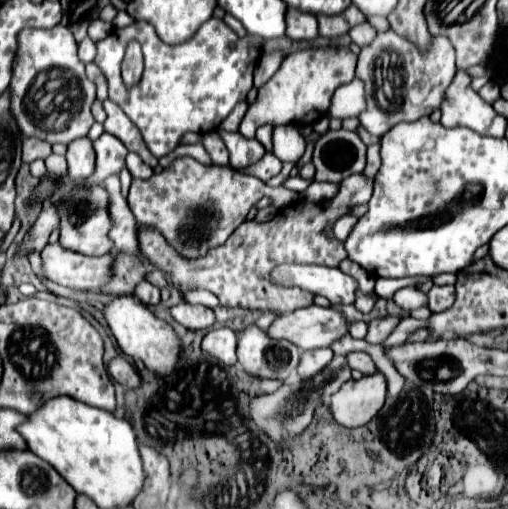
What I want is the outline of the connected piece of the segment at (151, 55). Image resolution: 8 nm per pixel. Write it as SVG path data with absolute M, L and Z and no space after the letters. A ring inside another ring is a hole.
M219 18L207 20L191 40L177 44L177 46L169 46L169 44L161 42L161 38L155 34L155 28L149 22L133 22L131 26L125 26L119 30L115 28L107 38L97 42L95 64L101 68L101 72L105 74L107 82L109 82L109 100L113 100L129 116L129 120L141 130L143 140L147 144L147 148L151 150L151 154L155 158L161 158L175 150L175 146L179 144L183 134L187 134L187 132L207 134L211 130L217 130L219 124L231 114L231 110L241 100L247 98L247 92L253 88L253 70L259 60L259 50L255 46L261 46L261 44L263 42L253 36L247 36L243 40L237 38L237 34ZM133 40L137 40L143 48L145 72L143 72L141 82L129 88L123 84L119 68L121 68L121 60L125 56L125 48Z

